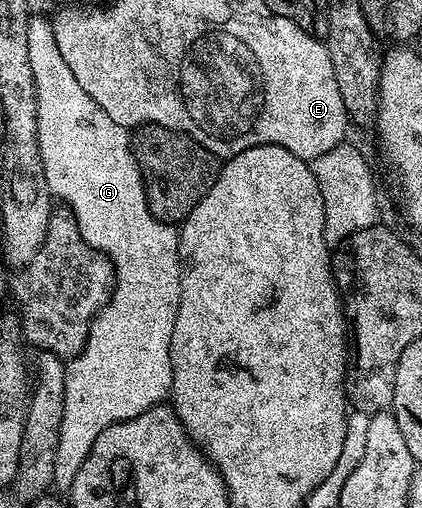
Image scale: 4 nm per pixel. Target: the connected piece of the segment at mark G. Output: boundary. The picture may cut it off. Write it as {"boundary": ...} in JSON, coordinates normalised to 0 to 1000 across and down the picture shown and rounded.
{"boundary":[[[78,33],[66,45],[62,79],[66,81],[66,102],[71,106],[71,142],[81,146],[81,173],[85,175],[90,291],[95,293],[95,313],[104,325],[104,354],[114,360],[116,384],[126,392],[140,394],[145,390],[154,398],[145,400],[159,407],[171,431],[180,435],[180,447],[199,478],[204,478],[211,492],[244,500],[265,518],[265,530],[270,533],[270,561],[263,587],[246,596],[242,608],[218,628],[209,644],[209,667],[194,685],[194,693],[185,703],[168,707],[156,720],[161,738],[156,740],[156,756],[152,758],[152,817],[147,819],[147,835],[142,837],[142,872],[128,898],[128,933],[123,937],[123,957],[130,963],[142,963],[142,969],[156,969],[168,961],[185,921],[194,921],[194,913],[204,906],[204,898],[213,890],[223,866],[232,866],[232,858],[244,846],[282,831],[308,827],[318,819],[346,811],[358,799],[382,797],[405,778],[408,711],[403,709],[403,669],[412,661],[412,638],[417,636],[422,598],[427,596],[431,494],[419,447],[393,437],[379,437],[355,417],[351,388],[341,376],[341,356],[332,344],[332,325],[322,319],[318,287],[310,278],[303,281],[306,258],[291,248],[270,244],[270,236],[261,236],[261,228],[251,228],[251,220],[242,220],[242,213],[232,213],[232,205],[223,205],[223,197],[213,197],[213,189],[204,189],[204,181],[194,181],[194,165],[185,165],[185,157],[175,157],[175,142],[166,142],[156,118],[147,118],[147,102],[137,102],[121,41],[111,33],[107,37]]]}

